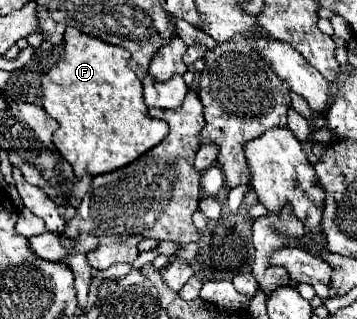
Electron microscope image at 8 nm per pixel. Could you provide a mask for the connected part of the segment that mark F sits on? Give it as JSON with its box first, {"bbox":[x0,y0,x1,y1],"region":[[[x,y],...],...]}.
{"bbox":[42,27,168,179],"region":[[[68,27],[64,33],[64,53],[50,67],[48,73],[42,75],[42,109],[54,117],[60,127],[54,135],[54,147],[62,153],[66,161],[72,163],[76,177],[80,179],[84,173],[102,175],[110,173],[118,167],[124,167],[138,159],[144,151],[158,145],[168,135],[168,123],[162,119],[150,119],[144,103],[142,81],[130,67],[130,55],[122,47],[104,43],[94,39],[74,27]]]}

